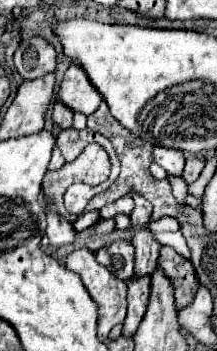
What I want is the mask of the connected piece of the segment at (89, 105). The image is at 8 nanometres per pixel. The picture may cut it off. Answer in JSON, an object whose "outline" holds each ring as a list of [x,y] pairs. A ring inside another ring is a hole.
{"outline":[[[71,63],[63,75],[55,101],[69,107],[73,113],[91,115],[103,99],[99,99],[99,93],[95,91],[95,87],[91,87],[87,75],[83,75],[83,71],[79,71],[79,67]]]}

